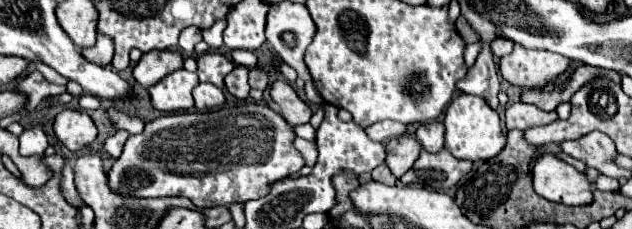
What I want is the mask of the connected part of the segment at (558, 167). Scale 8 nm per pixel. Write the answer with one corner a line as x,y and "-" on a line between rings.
543,153
531,167
535,191
555,203
587,205
591,203
591,183
587,177
551,153

